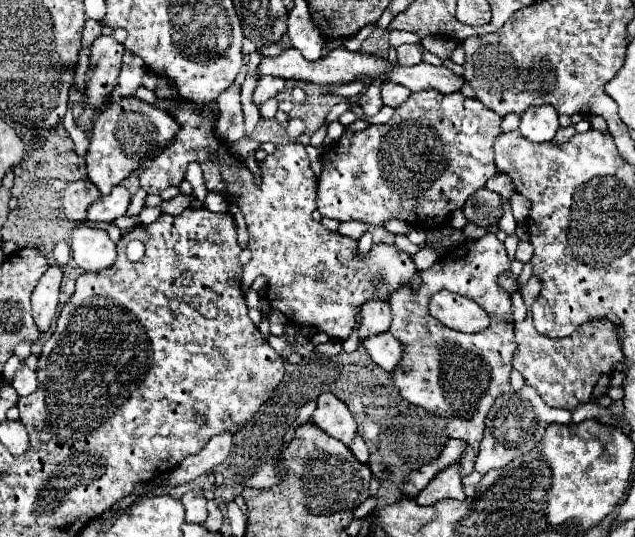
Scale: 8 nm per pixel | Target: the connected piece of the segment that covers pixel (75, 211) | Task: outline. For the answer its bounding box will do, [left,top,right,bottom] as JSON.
[64,179,100,221]

